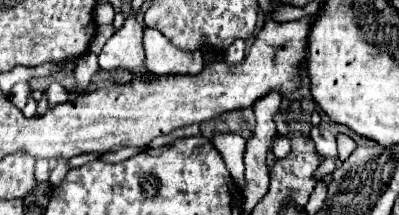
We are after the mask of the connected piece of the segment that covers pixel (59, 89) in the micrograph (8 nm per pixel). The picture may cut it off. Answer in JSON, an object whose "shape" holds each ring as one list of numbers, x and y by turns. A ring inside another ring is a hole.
{"shape":[[50,84,50,88,46,90,46,98,48,98,48,106,54,108,56,104,62,104,64,100,68,100,70,94,66,92,64,86,60,86,60,84]]}

